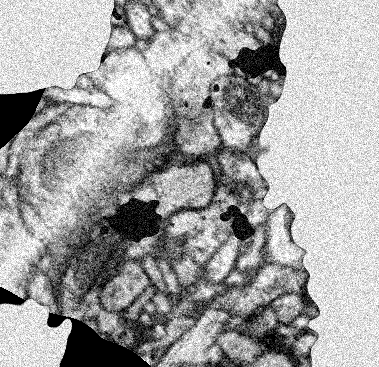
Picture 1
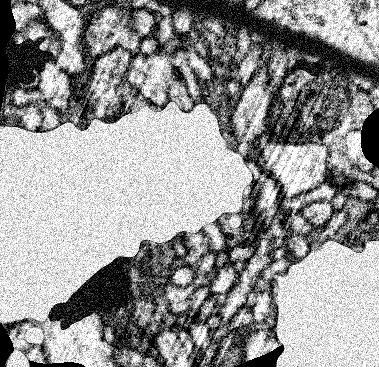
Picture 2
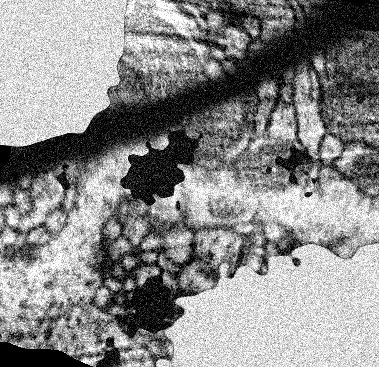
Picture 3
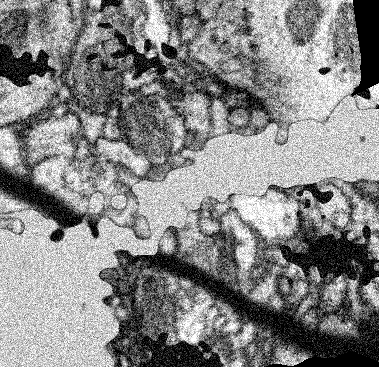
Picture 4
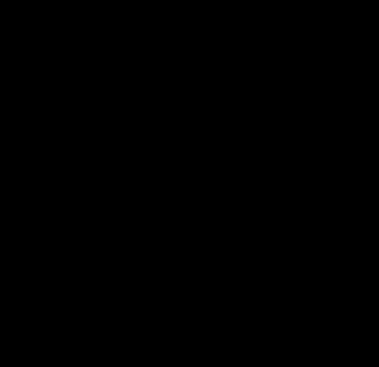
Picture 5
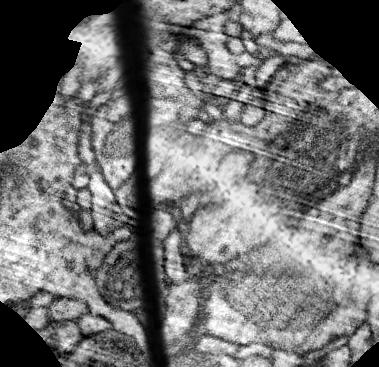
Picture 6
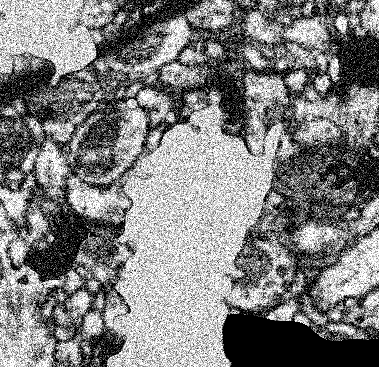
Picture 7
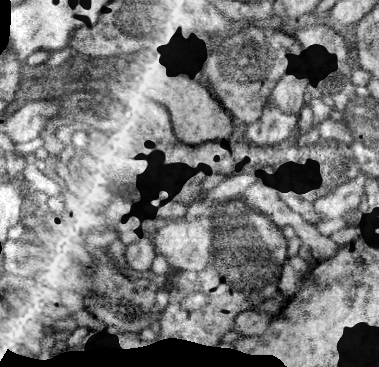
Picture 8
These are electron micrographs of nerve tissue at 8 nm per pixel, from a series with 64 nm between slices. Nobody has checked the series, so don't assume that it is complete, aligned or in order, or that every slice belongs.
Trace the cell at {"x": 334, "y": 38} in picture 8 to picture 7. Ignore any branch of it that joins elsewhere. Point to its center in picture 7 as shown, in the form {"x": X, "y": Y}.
{"x": 50, "y": 168}

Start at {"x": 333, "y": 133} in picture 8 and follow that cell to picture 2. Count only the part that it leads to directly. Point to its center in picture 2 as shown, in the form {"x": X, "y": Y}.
{"x": 183, "y": 22}

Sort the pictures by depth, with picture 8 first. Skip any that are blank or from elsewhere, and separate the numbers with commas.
8, 2, 4, 1, 7, 6, 3

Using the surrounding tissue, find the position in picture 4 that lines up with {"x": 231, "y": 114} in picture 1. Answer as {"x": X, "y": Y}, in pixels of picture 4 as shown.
{"x": 99, "y": 186}

